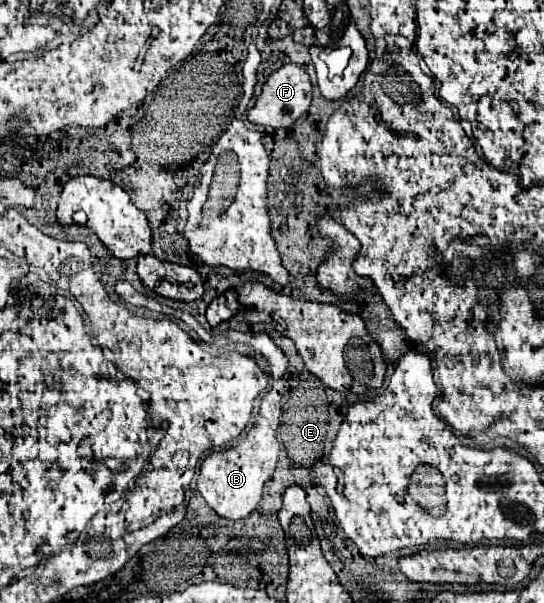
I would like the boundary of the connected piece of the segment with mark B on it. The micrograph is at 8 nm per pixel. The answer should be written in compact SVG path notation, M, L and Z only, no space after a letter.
M279 390L273 396L271 394L265 396L265 400L261 402L261 412L257 414L255 424L251 426L247 436L227 450L211 452L199 468L197 488L203 494L205 502L221 518L241 520L258 508L263 493L261 488L273 476L273 470L275 470L277 458L279 458L279 448L281 448L281 444L275 436L275 430L279 424L279 404L277 402L279 402Z

